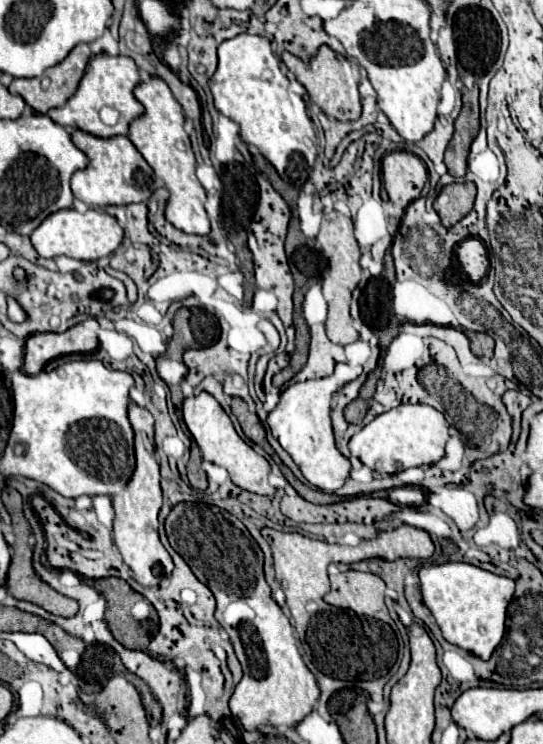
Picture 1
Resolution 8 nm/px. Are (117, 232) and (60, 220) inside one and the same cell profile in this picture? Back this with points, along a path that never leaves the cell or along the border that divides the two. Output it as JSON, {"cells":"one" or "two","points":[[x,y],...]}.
{"cells":"one","points":[[65,215]]}

